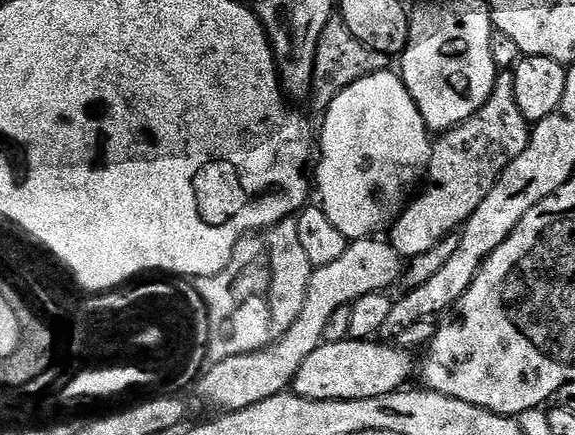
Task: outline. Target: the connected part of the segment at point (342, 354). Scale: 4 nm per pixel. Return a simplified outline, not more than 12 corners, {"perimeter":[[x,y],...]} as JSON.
{"perimeter":[[369,339],[323,343],[293,394],[367,399],[405,388],[416,359]]}

